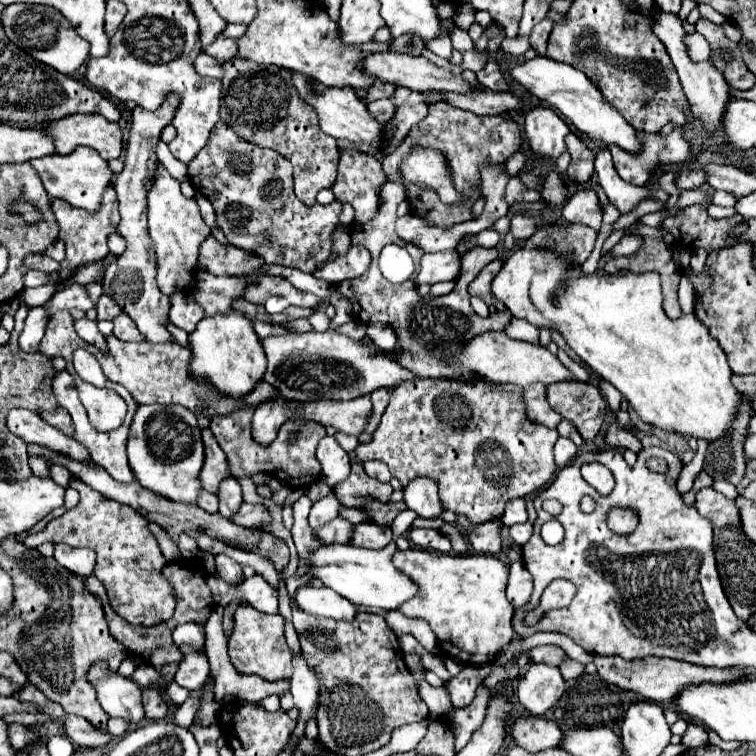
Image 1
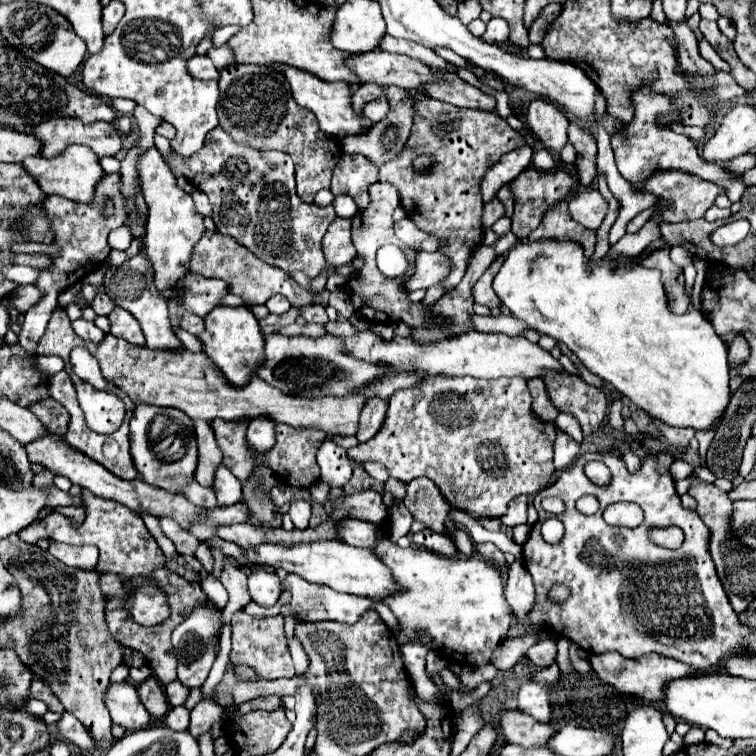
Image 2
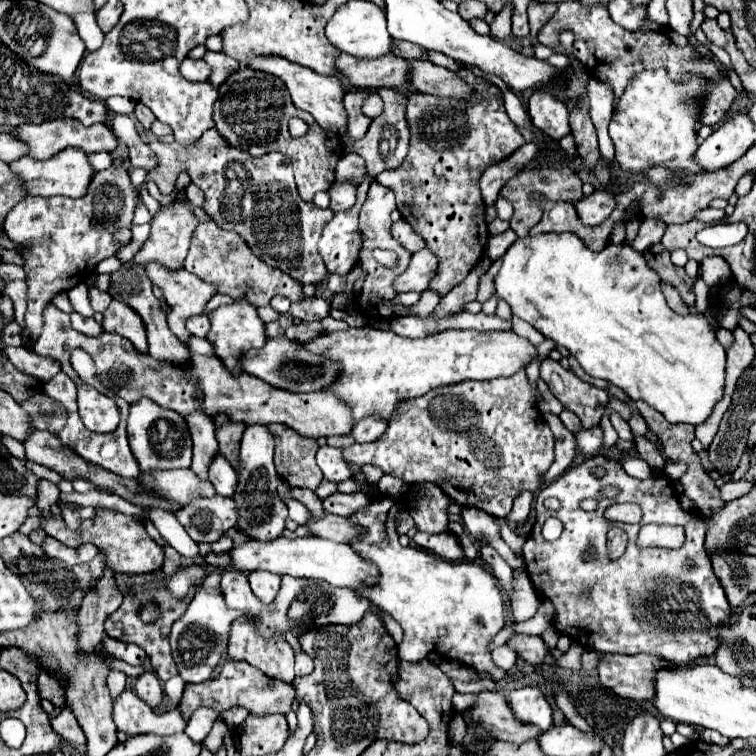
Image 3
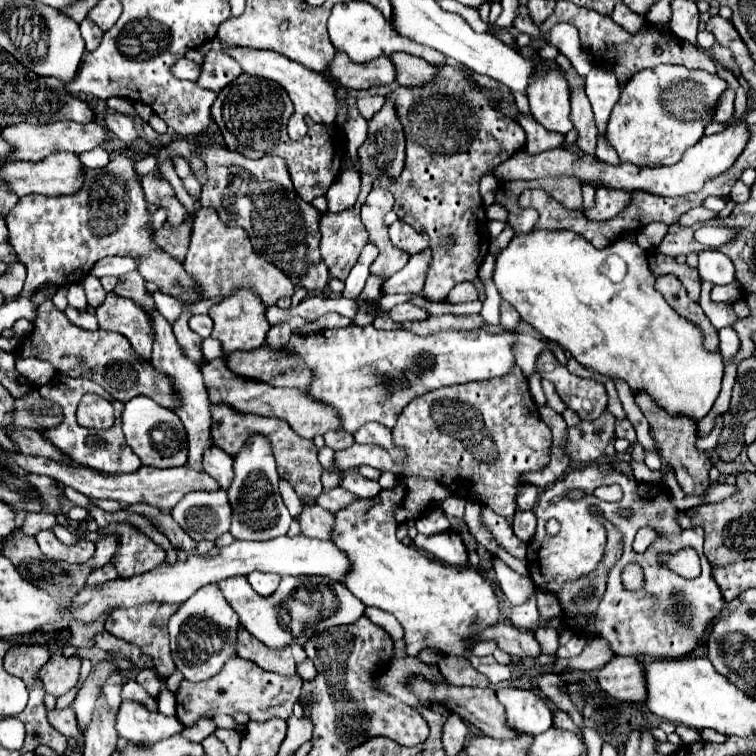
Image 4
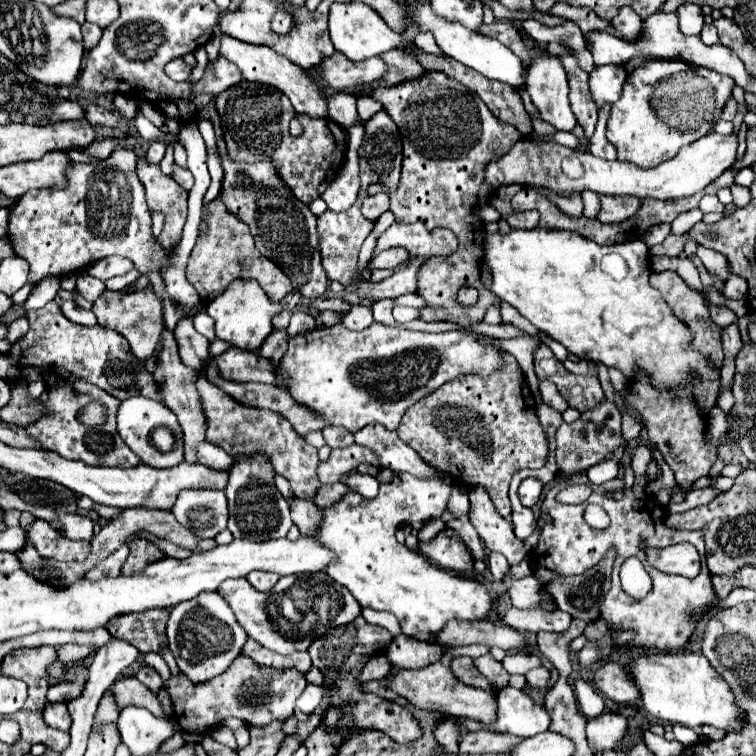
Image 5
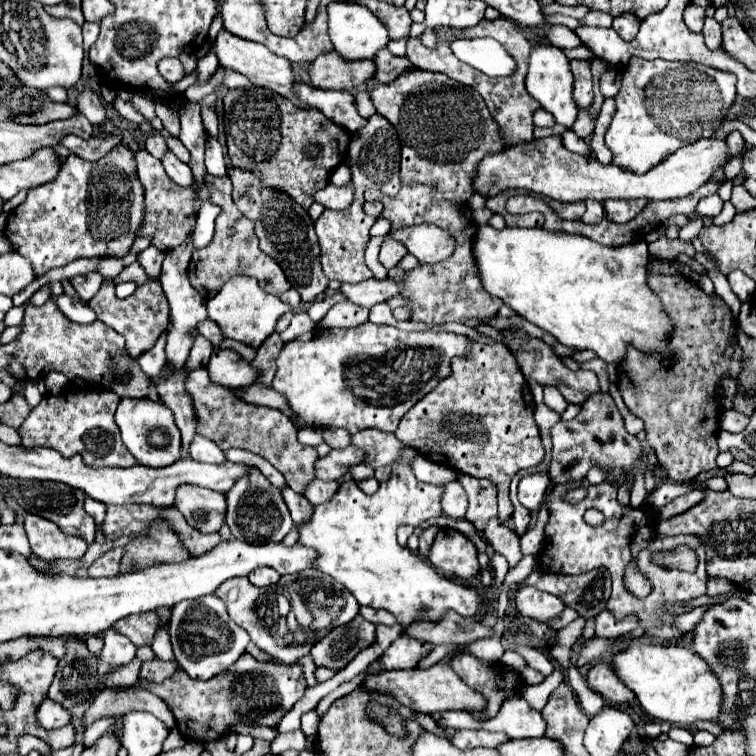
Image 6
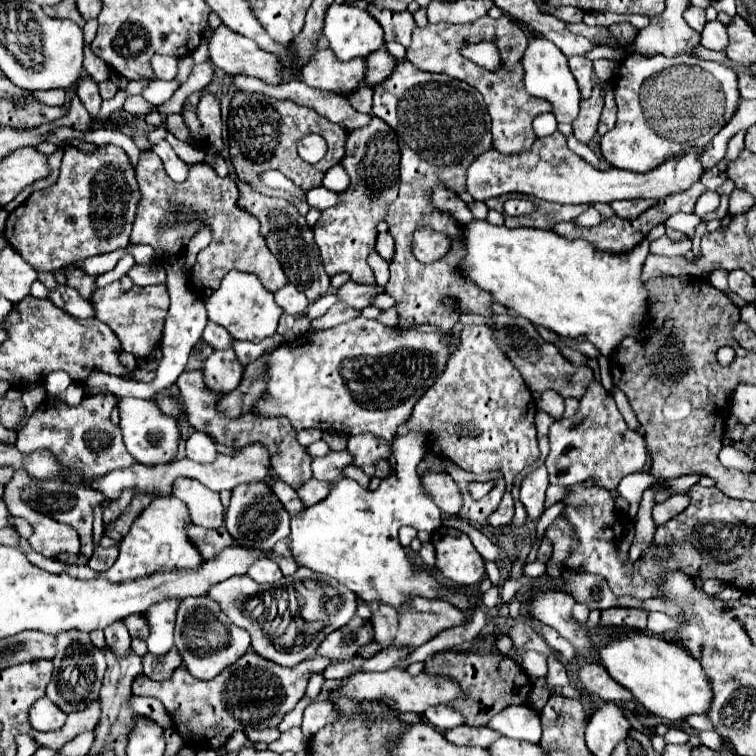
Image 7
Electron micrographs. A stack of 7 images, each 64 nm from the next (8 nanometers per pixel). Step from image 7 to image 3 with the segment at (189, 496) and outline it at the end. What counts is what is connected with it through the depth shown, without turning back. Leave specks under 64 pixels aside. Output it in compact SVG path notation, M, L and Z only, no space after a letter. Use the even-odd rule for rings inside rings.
M226 496L196 498L174 512L178 522L196 542L216 542L224 532L228 532L236 520L236 504Z

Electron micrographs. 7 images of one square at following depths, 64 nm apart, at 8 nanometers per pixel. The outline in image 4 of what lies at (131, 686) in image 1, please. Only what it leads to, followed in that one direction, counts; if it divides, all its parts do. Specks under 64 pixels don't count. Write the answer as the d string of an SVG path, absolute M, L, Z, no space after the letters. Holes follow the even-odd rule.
M124 700L116 716L116 730L134 746L148 748L160 740L166 740L182 732L182 724L176 716L164 716L160 712L150 712L142 704Z

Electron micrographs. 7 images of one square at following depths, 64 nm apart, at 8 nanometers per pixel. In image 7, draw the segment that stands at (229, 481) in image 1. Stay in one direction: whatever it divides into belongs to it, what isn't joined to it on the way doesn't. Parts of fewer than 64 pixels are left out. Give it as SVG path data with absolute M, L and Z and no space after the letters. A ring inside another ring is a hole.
M194 432L186 440L186 456L194 462L212 462L212 460L216 460L218 452L216 452L216 446L210 440L210 436L206 436L202 432Z

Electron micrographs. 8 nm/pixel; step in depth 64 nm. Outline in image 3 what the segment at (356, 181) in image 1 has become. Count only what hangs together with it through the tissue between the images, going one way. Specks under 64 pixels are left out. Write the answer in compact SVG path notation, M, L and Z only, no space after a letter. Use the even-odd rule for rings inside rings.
M346 152L336 166L336 182L348 182L350 180L354 184L360 184L364 174L366 174L364 160L354 152Z

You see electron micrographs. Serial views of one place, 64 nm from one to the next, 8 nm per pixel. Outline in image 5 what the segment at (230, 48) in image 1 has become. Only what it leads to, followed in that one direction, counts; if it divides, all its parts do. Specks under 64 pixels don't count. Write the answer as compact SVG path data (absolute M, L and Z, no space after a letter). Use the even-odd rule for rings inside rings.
M218 58L214 64L208 66L208 70L204 72L202 80L192 84L192 94L210 94L210 96L218 96L220 92L232 88L234 84L242 82L242 74L240 70L230 64L224 58Z

